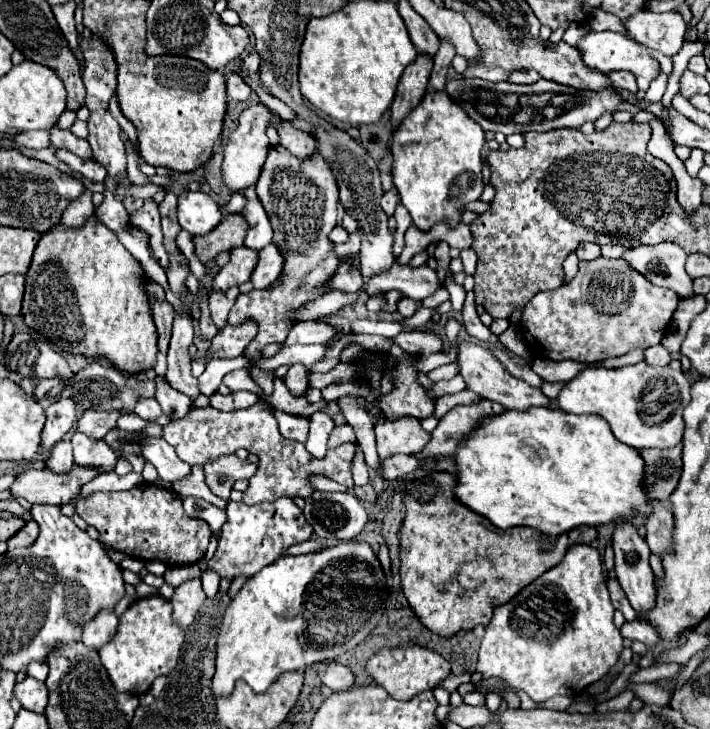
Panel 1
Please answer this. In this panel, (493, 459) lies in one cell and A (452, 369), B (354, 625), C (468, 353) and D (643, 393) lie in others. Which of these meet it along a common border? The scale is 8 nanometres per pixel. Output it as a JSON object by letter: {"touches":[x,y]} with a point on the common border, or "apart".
{"A":"apart","B":"apart","C":{"touches":[531,407]},"D":{"touches":[605,421]}}

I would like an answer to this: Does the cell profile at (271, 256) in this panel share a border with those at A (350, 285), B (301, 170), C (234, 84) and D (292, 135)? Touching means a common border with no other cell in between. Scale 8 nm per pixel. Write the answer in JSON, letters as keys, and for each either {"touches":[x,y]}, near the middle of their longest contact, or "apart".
{"A":"apart","B":{"touches":[283,257]},"C":"apart","D":"apart"}

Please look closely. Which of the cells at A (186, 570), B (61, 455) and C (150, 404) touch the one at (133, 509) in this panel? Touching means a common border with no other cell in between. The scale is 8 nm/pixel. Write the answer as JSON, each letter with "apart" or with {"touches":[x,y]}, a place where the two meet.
{"A":{"touches":[183,563]},"B":"apart","C":"apart"}

